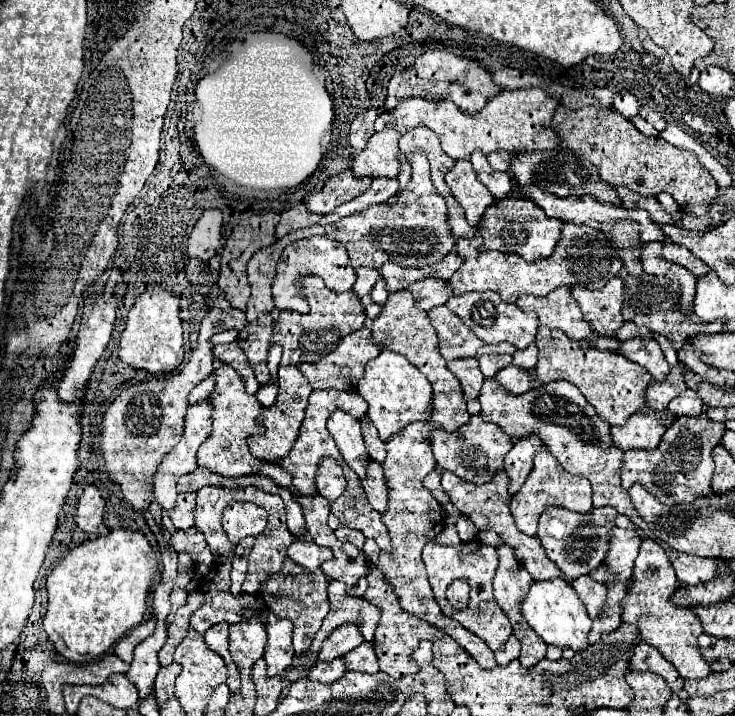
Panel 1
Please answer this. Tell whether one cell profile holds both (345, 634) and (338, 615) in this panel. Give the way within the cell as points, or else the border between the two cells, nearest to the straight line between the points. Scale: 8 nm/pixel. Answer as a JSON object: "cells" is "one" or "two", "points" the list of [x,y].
{"cells":"two","points":[[317,660],[322,643],[340,625],[356,625],[364,638],[364,642]]}

